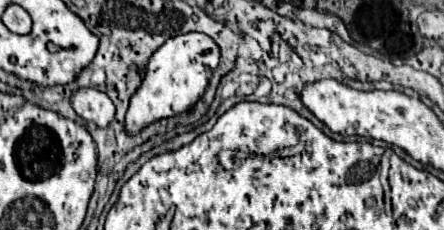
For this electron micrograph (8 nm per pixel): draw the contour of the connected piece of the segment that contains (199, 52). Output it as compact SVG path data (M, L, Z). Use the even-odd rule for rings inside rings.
M190 31L166 39L166 43L150 55L148 65L142 73L142 83L130 99L130 107L126 111L124 121L126 133L138 135L144 127L156 121L170 119L174 115L194 109L196 101L204 95L218 63L220 63L220 47L206 33Z

